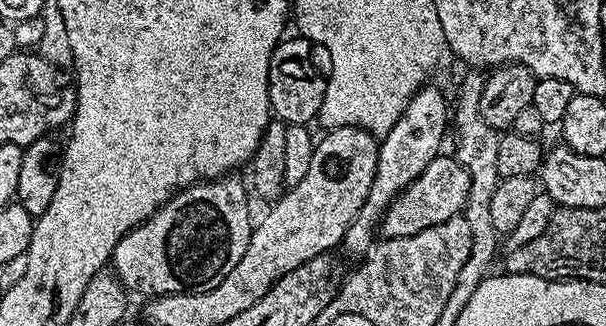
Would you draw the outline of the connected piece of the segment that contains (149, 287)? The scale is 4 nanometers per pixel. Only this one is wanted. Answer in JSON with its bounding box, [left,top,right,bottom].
[109,175,253,299]

